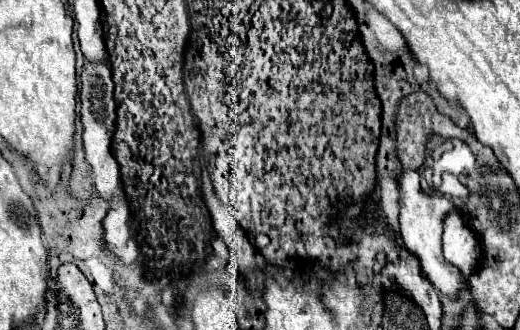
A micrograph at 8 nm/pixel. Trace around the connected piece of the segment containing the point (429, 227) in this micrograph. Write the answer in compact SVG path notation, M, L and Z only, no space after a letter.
M402 172L398 178L398 192L400 192L398 220L400 220L400 232L402 232L402 240L406 242L406 248L410 252L418 254L424 276L432 282L432 286L438 292L458 296L460 290L466 288L464 276L460 274L460 270L456 266L446 262L442 256L442 214L446 214L446 210L454 210L454 204L448 198L422 194L420 182L418 182L418 172Z

